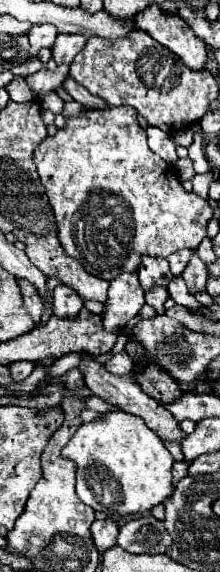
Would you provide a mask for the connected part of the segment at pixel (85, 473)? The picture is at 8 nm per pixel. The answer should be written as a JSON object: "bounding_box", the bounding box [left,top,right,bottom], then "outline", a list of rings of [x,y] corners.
{"bounding_box":[61,410,175,518],"outline":[[[117,410],[105,414],[103,420],[83,424],[61,454],[77,464],[77,496],[81,498],[81,502],[91,506],[95,512],[105,512],[109,518],[149,512],[153,506],[163,504],[173,496],[171,466],[175,460],[163,446],[161,438],[153,430],[149,430],[137,416]]]}

